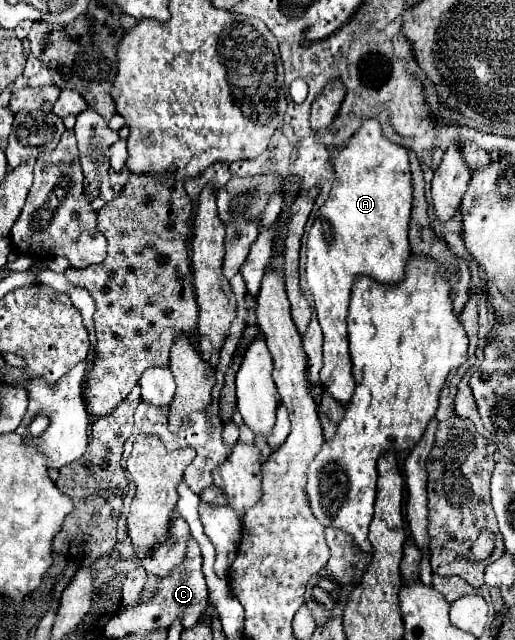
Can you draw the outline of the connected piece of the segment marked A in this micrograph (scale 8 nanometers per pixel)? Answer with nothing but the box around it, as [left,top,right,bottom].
[306,118,412,404]

